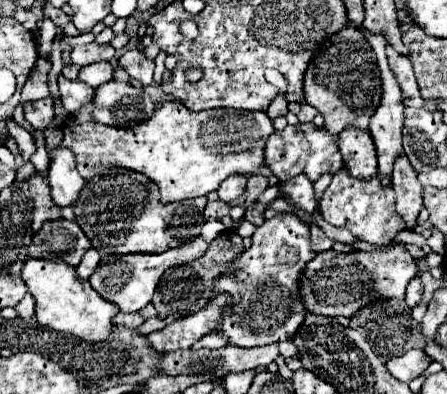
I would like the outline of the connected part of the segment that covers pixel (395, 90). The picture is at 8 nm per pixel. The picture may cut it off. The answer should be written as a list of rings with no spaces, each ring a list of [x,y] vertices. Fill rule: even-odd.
[[[359,28],[365,36],[365,40],[371,44],[373,52],[377,54],[377,66],[379,66],[379,72],[381,72],[381,82],[383,82],[383,92],[381,92],[381,104],[379,108],[375,110],[375,114],[371,116],[371,122],[369,122],[369,130],[371,130],[371,136],[373,136],[373,142],[375,142],[375,148],[377,148],[377,158],[379,158],[379,174],[383,176],[383,182],[389,184],[389,176],[391,176],[391,166],[393,166],[393,160],[403,154],[403,148],[401,148],[401,128],[403,128],[403,100],[401,100],[401,88],[397,84],[397,78],[395,74],[391,72],[389,64],[387,64],[387,56],[385,56],[385,36],[383,34],[373,34],[365,28]]]

